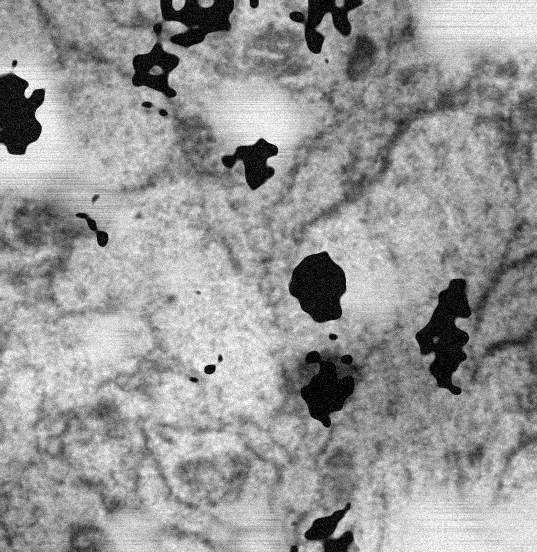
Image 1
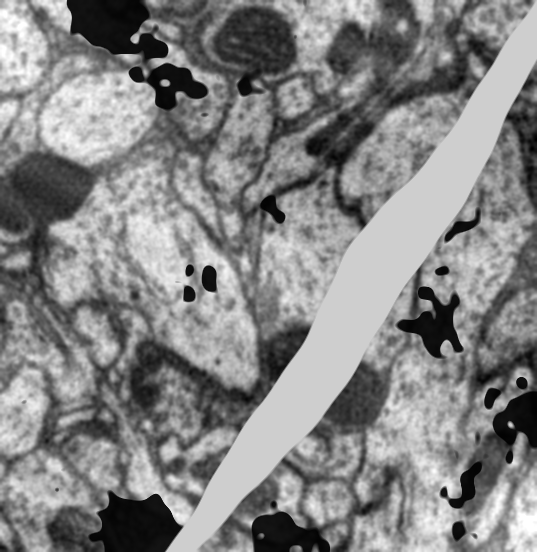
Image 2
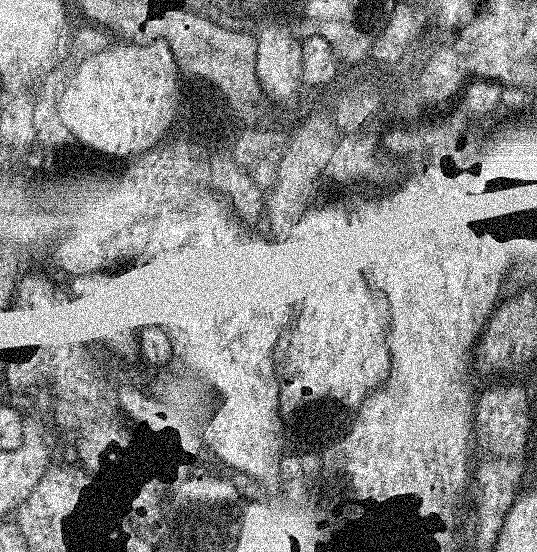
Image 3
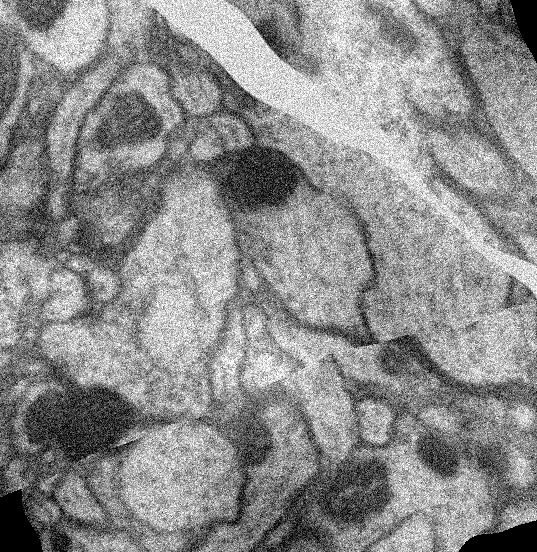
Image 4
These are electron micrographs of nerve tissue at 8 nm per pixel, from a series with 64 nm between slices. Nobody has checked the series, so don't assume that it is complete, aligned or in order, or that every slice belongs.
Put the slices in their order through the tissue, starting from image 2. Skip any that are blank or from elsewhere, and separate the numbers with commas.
2, 4, 1, 3

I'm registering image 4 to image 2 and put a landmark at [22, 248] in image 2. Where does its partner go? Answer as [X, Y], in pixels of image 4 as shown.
[45, 375]

